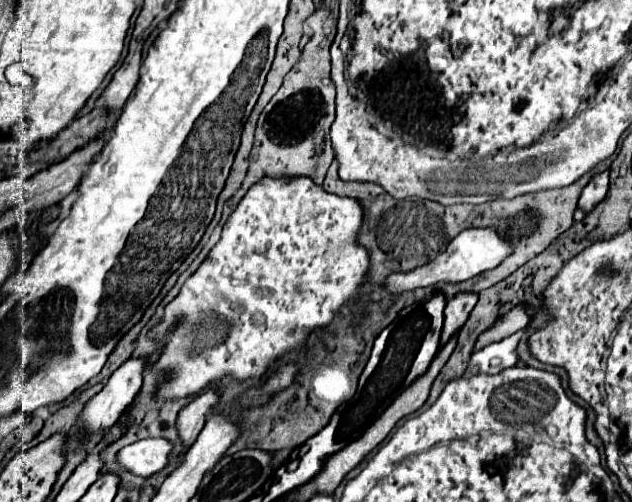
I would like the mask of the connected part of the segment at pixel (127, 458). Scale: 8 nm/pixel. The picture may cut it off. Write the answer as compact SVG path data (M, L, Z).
M140 439L132 445L122 447L116 453L116 461L126 471L140 477L148 477L168 463L170 449L172 443L166 439Z

